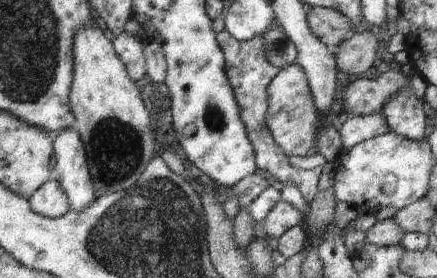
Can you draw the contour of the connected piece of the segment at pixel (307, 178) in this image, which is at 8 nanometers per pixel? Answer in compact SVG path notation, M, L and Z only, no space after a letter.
M225 30L216 33L217 45L225 49L224 61L229 61L229 81L233 81L233 93L237 93L239 119L245 128L245 136L253 148L254 164L258 172L272 175L281 183L291 182L301 192L303 199L310 202L316 194L317 179L322 166L310 170L298 170L289 165L288 156L273 141L265 125L265 112L268 108L266 89L270 81L279 73L279 68L272 66L265 57L263 34L252 37L249 41L237 41Z

